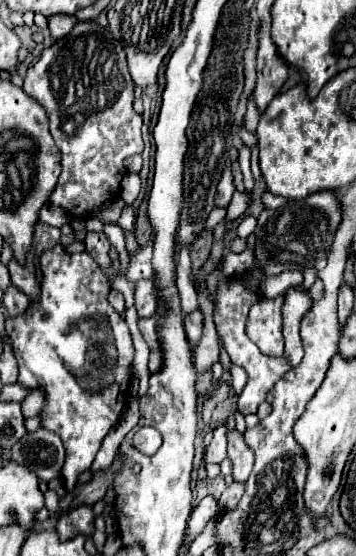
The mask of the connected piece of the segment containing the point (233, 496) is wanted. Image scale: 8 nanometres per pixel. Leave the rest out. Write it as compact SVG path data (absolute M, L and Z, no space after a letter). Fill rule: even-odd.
M232 482L224 492L222 492L222 496L220 496L220 500L218 500L218 506L220 506L220 510L234 510L236 506L238 506L238 500L242 498L242 494L244 494L244 484L242 486L238 486L238 482Z

